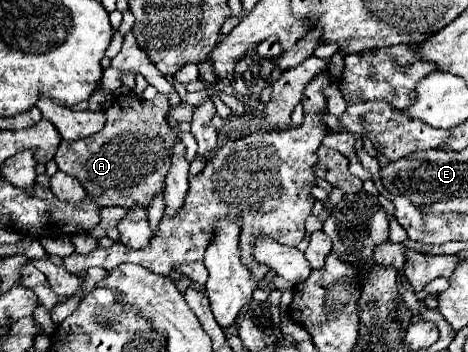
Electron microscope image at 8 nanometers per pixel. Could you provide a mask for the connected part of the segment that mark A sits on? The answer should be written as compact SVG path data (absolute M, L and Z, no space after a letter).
M157 94L151 102L137 96L115 98L105 110L107 124L99 134L75 142L61 140L55 154L57 168L75 176L97 206L149 206L153 196L163 188L177 142L167 124L167 110L169 100L165 94Z

